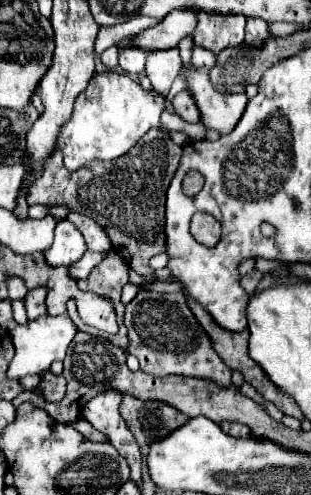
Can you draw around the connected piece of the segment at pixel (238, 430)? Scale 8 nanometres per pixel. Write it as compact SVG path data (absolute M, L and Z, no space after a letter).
M221 422L219 424L227 434L231 434L231 436L249 436L251 434L251 430L247 430L249 426L243 426L243 424L239 424L239 422Z

